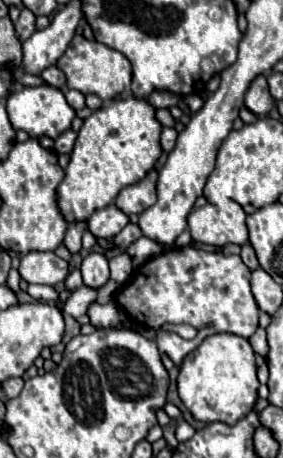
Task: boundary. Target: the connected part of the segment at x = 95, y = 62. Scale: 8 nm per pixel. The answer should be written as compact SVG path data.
M76 34L72 38L68 50L58 60L58 66L62 68L62 72L68 78L68 88L74 88L82 94L96 94L102 100L112 100L122 90L126 90L132 80L130 62L118 50L112 50L96 40L86 40L80 34Z

